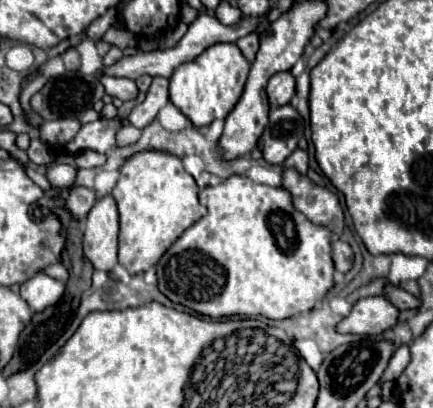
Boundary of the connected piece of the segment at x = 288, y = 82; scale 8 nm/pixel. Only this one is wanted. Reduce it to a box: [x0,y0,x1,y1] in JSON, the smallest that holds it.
[268,71,296,109]

